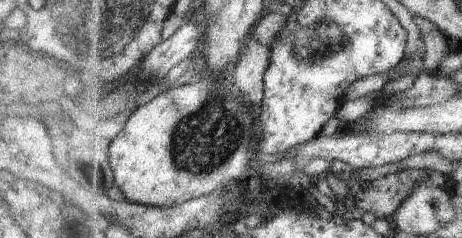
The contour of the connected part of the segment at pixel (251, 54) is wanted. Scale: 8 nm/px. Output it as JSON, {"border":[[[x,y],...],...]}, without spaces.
{"border":[[[251,39],[241,53],[234,84],[241,88],[245,98],[255,106],[264,101],[266,74],[272,61],[272,48]]]}

